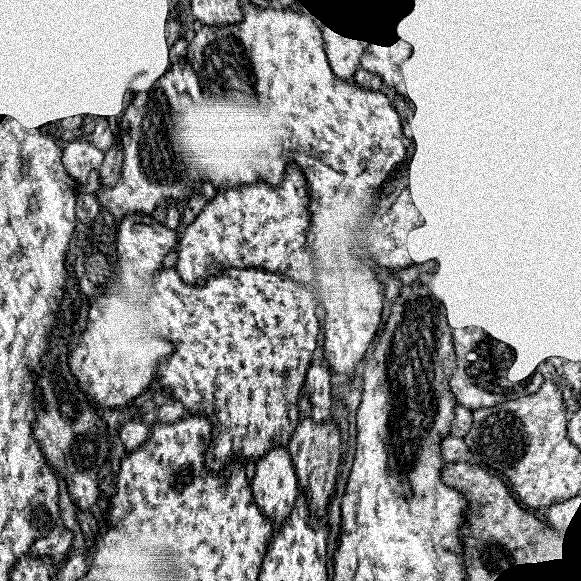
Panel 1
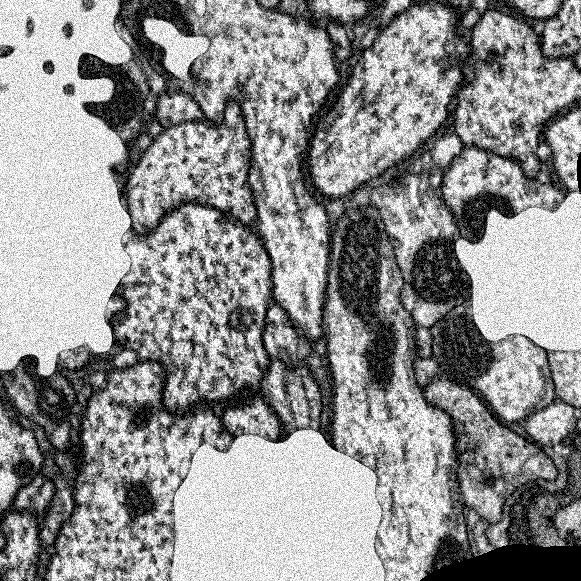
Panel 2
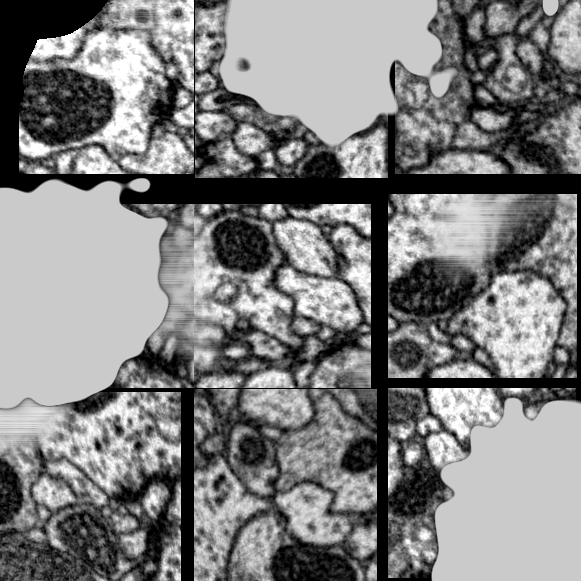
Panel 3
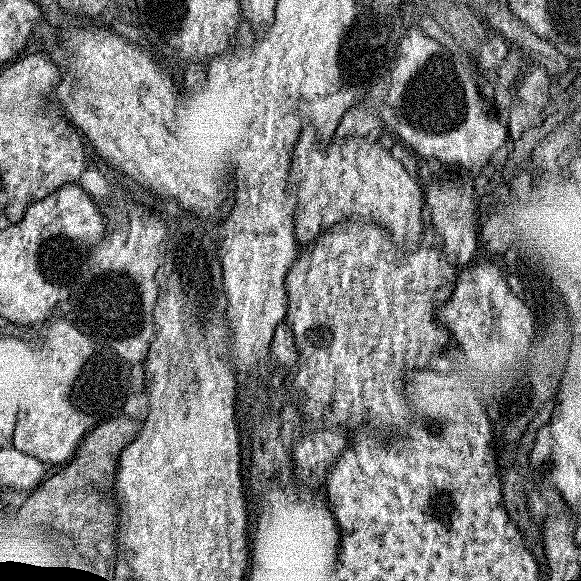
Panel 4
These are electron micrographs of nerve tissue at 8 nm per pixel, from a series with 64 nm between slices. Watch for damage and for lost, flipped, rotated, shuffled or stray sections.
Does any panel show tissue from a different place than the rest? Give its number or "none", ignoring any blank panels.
3

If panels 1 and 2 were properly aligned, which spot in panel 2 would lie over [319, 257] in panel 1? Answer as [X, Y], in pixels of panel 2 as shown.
[260, 191]

